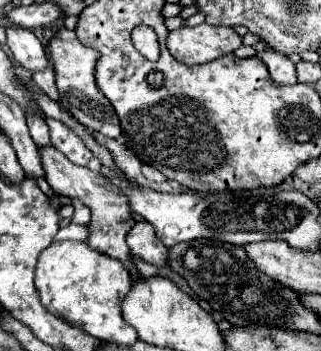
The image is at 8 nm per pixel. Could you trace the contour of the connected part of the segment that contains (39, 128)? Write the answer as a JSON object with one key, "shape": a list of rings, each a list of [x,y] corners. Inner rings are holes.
{"shape":[[[29,110],[27,112],[27,124],[29,124],[29,132],[31,132],[33,142],[37,142],[37,146],[47,146],[49,144],[49,128],[47,128],[43,116]]]}

